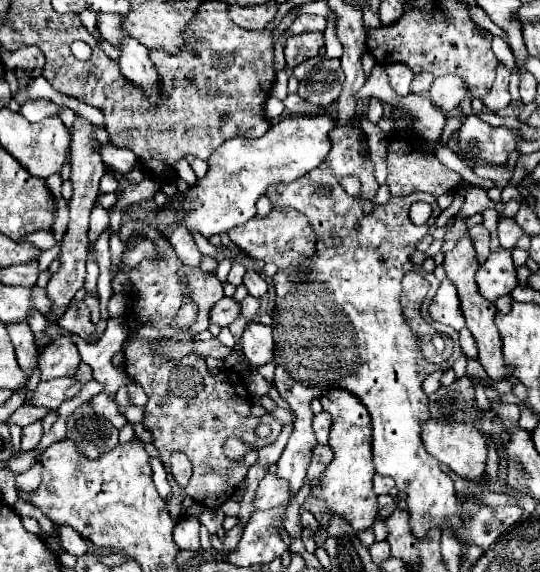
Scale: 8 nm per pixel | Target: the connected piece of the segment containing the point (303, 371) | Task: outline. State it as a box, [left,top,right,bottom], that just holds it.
[267,125,523,551]

